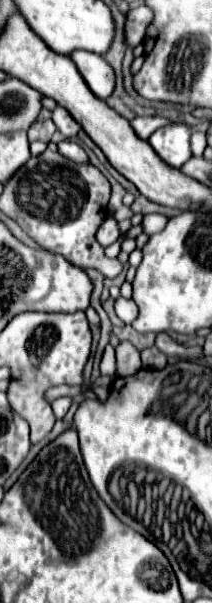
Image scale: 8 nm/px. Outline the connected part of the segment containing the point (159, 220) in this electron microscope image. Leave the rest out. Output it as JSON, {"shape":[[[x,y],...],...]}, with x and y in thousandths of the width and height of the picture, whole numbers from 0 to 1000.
{"shape":[[[712,353],[712,357],[684,357],[675,360],[675,386],[693,390],[722,390],[722,386],[750,386],[788,370],[788,360],[769,357],[741,357],[741,353]]]}

